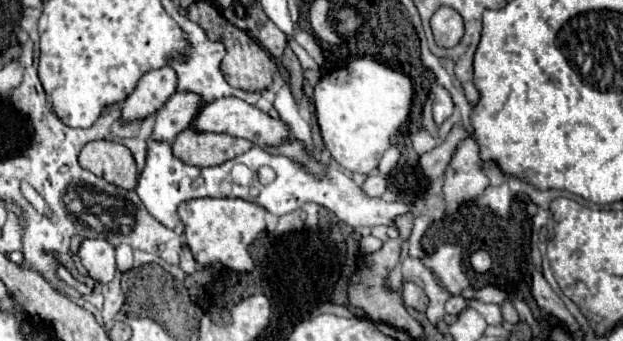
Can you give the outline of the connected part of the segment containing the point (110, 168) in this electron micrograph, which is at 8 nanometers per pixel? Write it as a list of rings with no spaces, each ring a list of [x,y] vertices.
[[[93,140],[85,144],[79,154],[79,164],[125,190],[133,190],[139,178],[135,158],[121,142]]]

